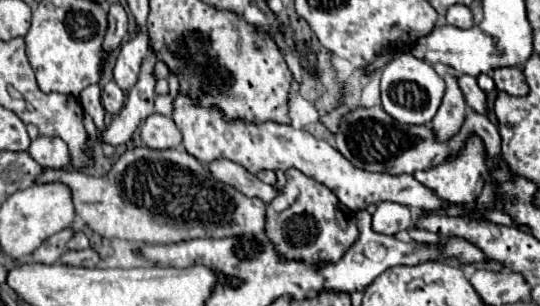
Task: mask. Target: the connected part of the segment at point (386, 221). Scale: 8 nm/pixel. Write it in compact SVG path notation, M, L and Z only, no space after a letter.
M395 202L377 204L377 210L373 214L373 230L377 234L395 236L401 230L407 230L411 224L413 220L407 206L395 204Z

